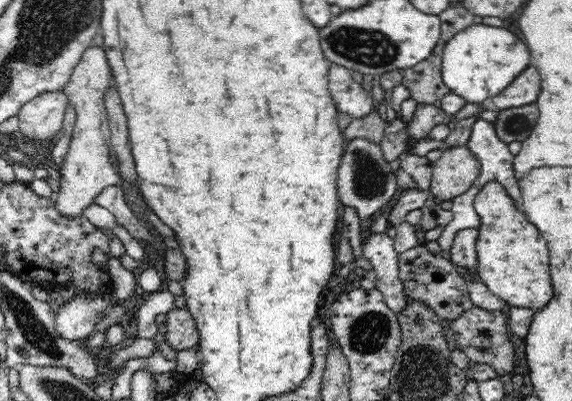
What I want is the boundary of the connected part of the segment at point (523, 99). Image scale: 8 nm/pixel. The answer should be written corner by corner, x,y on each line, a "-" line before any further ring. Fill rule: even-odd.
526,68
506,90
493,96
492,102
499,110
518,108
536,102
540,94
540,74
536,68

